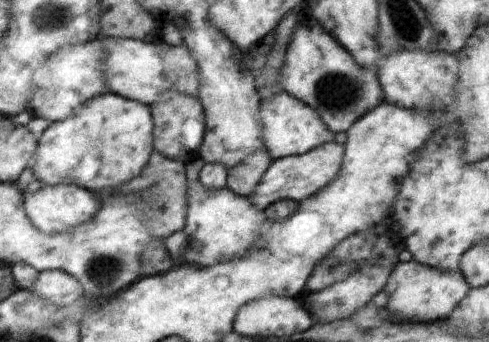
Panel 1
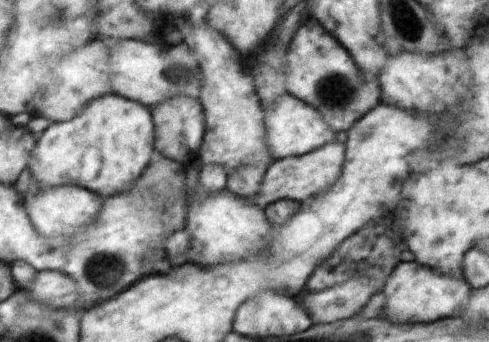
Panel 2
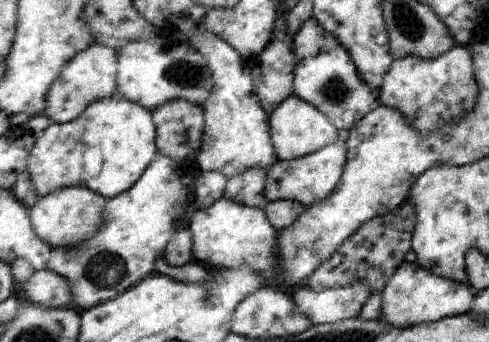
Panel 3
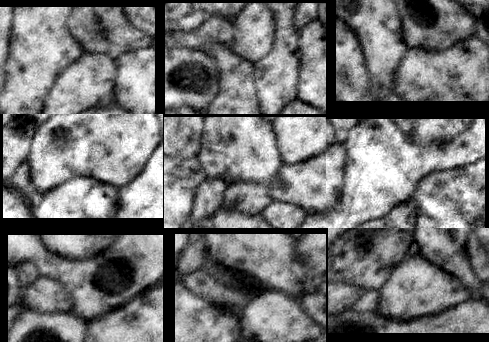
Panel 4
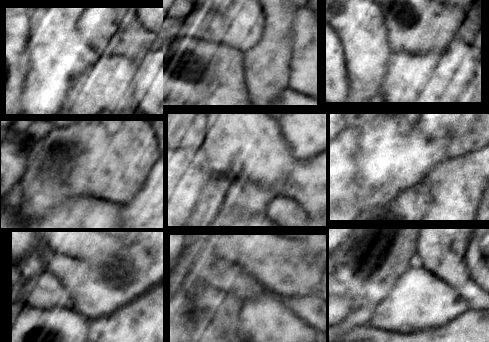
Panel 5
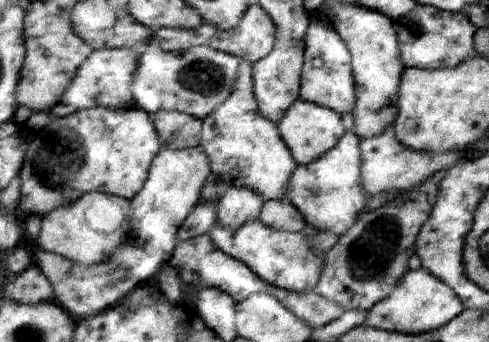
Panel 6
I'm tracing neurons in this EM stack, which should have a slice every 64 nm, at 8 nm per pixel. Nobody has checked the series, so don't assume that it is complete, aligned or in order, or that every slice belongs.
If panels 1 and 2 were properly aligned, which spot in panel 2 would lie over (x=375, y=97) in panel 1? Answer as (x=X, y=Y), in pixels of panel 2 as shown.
(x=375, y=97)

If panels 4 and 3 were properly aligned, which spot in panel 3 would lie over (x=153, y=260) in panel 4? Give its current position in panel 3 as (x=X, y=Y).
(x=146, y=254)

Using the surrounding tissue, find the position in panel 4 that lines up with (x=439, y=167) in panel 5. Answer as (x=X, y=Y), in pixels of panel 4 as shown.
(x=432, y=180)

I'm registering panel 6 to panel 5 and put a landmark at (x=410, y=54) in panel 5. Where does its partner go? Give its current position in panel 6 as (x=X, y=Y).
(x=418, y=66)

